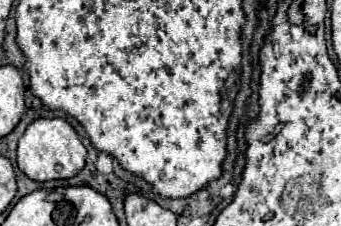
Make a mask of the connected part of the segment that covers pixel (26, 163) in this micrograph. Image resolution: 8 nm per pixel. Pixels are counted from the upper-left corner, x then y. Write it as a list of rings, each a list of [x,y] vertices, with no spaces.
[[[36,119],[18,141],[18,169],[32,181],[70,179],[84,169],[84,161],[86,149],[72,125],[64,119]]]

